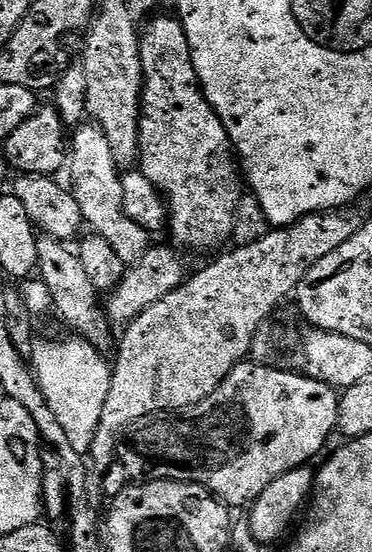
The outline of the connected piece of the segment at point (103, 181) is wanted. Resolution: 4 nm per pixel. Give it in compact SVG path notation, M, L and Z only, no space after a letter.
M85 124L71 138L71 170L73 166L73 182L71 189L75 200L79 200L79 212L83 212L83 220L94 234L101 234L111 248L115 248L115 256L123 260L126 268L143 260L151 249L150 231L144 230L135 220L124 214L122 171L117 161L111 156L111 146L96 124Z

